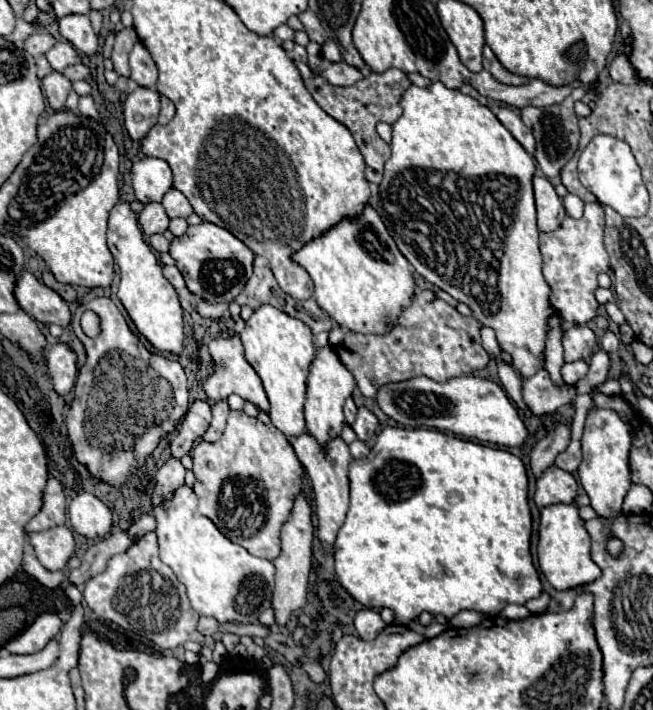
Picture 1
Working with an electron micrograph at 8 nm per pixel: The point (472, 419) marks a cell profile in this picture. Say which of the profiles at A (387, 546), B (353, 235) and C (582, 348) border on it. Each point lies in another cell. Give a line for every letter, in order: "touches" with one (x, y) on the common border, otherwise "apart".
A: touches (449, 433)
B: apart
C: apart

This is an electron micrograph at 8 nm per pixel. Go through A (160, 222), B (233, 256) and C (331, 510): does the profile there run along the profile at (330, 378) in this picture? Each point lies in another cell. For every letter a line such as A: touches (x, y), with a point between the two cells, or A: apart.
A: apart
B: apart
C: touches (318, 440)

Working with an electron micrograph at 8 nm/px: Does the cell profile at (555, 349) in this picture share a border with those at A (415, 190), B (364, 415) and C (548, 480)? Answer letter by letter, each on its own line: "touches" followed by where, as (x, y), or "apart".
A: touches (545, 340)
B: apart
C: apart

